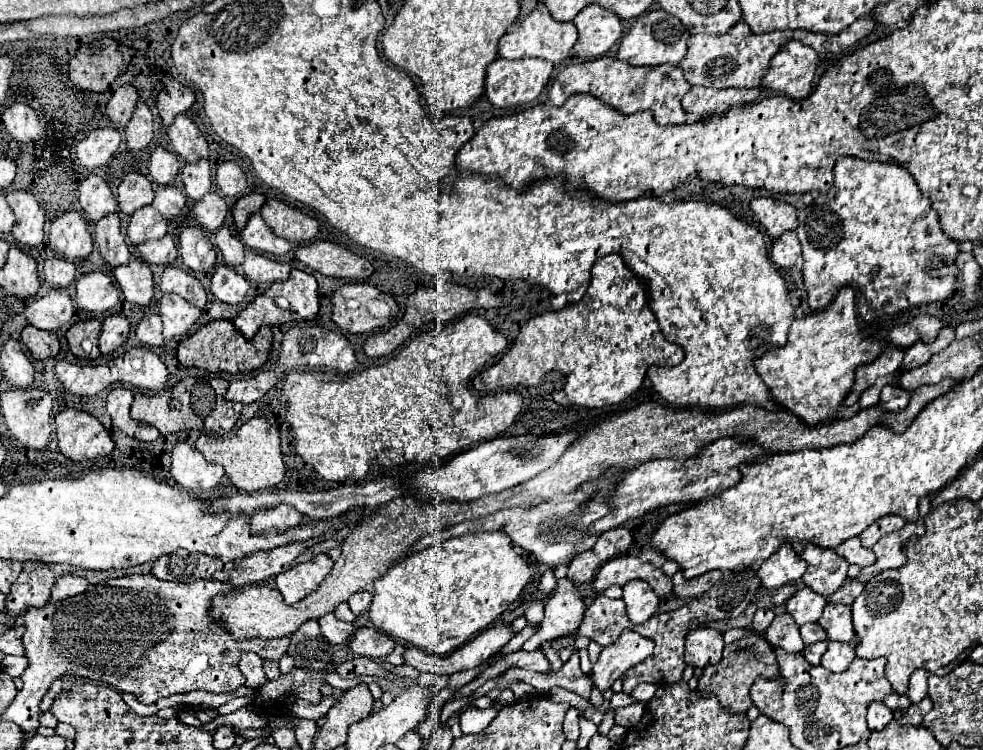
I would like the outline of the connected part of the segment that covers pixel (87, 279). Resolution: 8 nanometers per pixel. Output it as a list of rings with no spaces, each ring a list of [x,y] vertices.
[[[86,273],[76,281],[76,303],[84,311],[112,311],[118,305],[118,301],[118,289],[106,273]]]

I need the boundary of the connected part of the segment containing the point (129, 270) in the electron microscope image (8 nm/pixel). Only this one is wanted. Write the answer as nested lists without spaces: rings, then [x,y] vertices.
[[[132,257],[128,265],[116,267],[114,277],[116,277],[126,301],[130,301],[134,305],[148,305],[150,303],[152,289],[154,289],[152,271],[138,257]]]

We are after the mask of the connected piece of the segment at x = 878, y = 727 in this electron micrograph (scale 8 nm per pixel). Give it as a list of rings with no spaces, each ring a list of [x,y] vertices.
[[[880,701],[880,703],[872,703],[868,707],[868,727],[870,731],[882,731],[882,727],[886,727],[892,721],[892,711]]]

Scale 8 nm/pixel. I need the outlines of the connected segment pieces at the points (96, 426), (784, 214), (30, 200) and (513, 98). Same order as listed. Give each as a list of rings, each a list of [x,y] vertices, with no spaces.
[[[64,409],[54,421],[58,447],[68,459],[84,461],[112,453],[114,443],[96,417],[78,409]]]
[[[754,199],[750,203],[756,219],[760,221],[764,233],[774,241],[778,239],[778,235],[782,235],[784,231],[792,231],[798,227],[798,213],[792,205],[784,203],[784,201],[776,201],[776,199]]]
[[[10,191],[6,195],[8,205],[16,215],[16,223],[12,227],[12,235],[16,243],[34,247],[42,243],[42,227],[44,227],[44,211],[38,205],[36,197],[30,191]]]
[[[498,57],[490,63],[486,73],[486,97],[494,107],[500,109],[514,109],[514,107],[526,107],[532,103],[548,85],[552,77],[552,63],[546,63],[544,59],[518,59],[518,61],[506,61]]]

